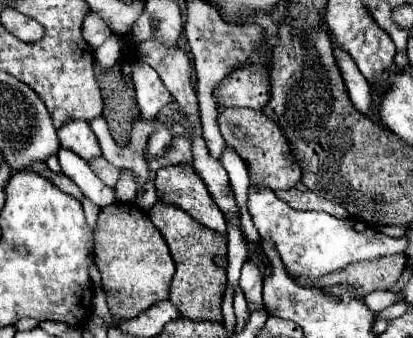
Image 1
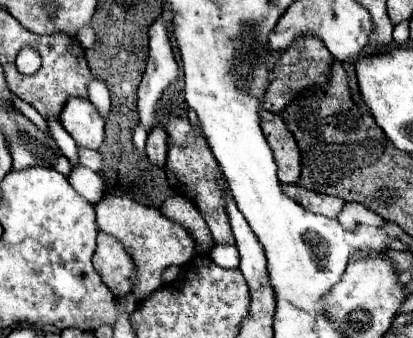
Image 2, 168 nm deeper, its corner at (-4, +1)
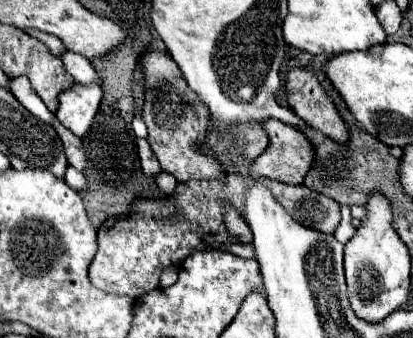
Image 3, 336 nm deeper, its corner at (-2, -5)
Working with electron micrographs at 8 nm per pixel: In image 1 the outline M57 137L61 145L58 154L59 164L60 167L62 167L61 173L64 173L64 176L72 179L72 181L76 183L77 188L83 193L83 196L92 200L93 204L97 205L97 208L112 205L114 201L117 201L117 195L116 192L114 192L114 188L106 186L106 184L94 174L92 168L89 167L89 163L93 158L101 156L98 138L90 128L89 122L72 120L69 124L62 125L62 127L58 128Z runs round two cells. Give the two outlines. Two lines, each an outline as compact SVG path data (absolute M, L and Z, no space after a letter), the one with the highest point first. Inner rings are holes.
M72 120L69 124L58 128L57 137L61 147L70 149L87 163L90 163L93 158L101 156L98 138L90 128L89 122Z
M60 147L58 157L60 167L62 167L61 173L64 173L64 176L72 179L72 181L76 183L77 188L83 193L83 196L92 200L93 204L97 205L97 208L112 205L114 201L117 201L114 188L106 186L106 184L94 174L92 168L89 167L89 163L84 161L82 157L65 147Z

